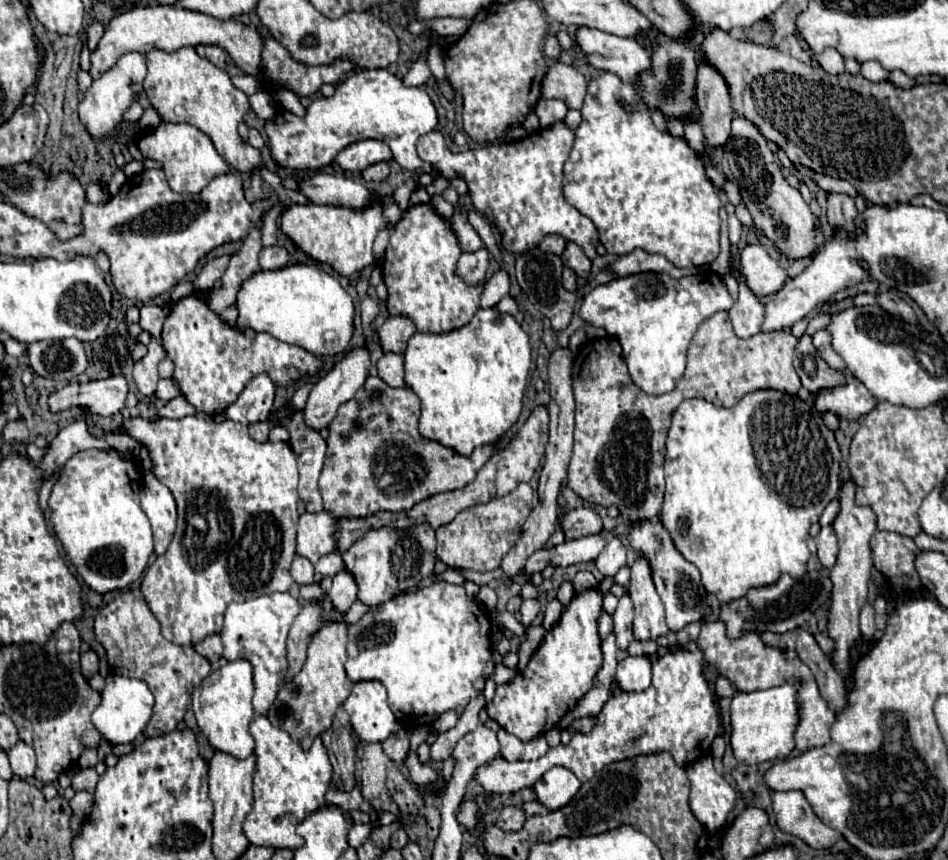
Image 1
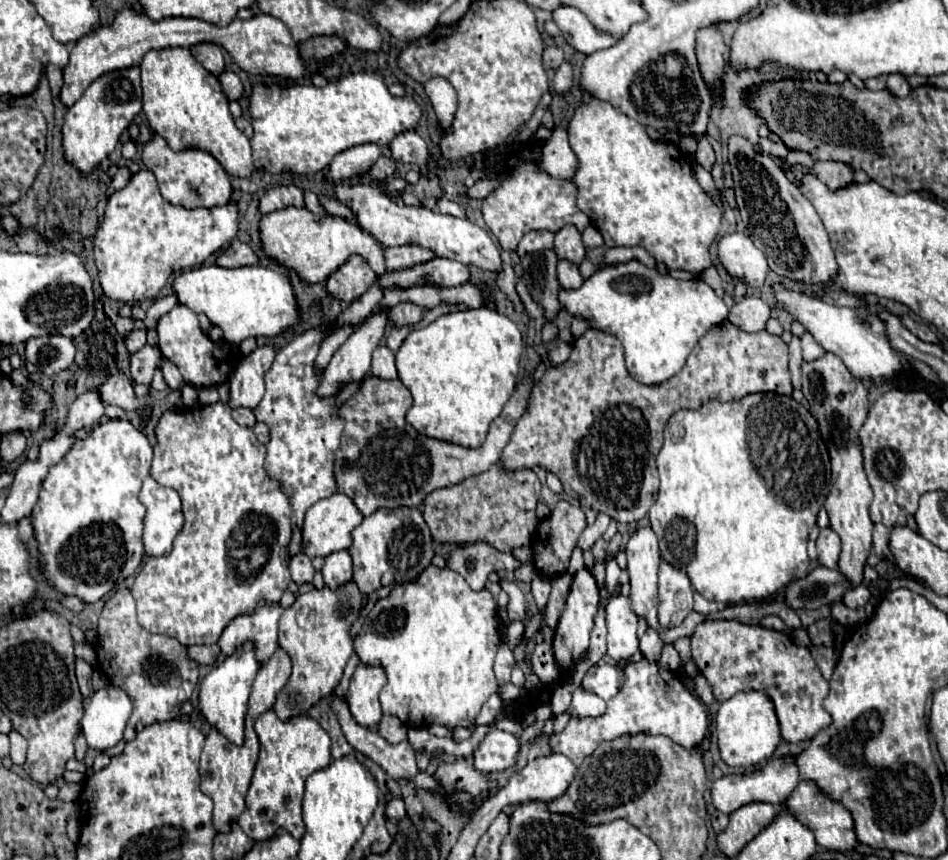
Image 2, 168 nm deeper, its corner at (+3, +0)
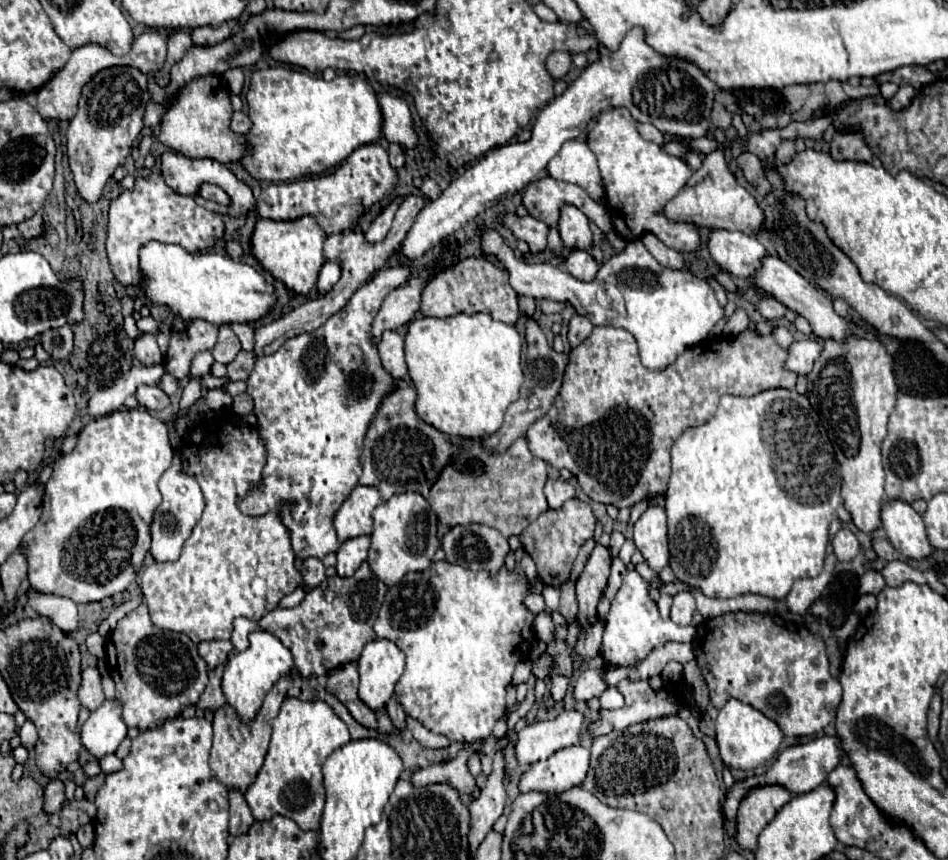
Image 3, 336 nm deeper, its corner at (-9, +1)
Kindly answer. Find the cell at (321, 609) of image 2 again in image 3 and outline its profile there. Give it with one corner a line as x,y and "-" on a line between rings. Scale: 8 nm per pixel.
363,562
351,578
325,578
317,588
305,594
299,606
277,608
265,614
265,618
259,622
271,634
275,634
285,648
291,650
299,676
325,676
339,666
357,662
363,646
375,638
373,624
377,620
385,592
387,586
377,576
373,576
367,562

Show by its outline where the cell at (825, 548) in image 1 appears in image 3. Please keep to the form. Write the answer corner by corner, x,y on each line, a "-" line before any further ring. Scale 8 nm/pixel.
843,526
833,536
833,552
835,552
839,562
851,562
859,554
859,550
861,550
859,540
857,540
857,536
847,526

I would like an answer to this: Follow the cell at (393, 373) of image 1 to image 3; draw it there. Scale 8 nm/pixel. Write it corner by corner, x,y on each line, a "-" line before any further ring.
387,330
379,342
379,358
383,368
395,378
405,378
407,376
407,364
405,364
405,356
403,356
403,338
393,332

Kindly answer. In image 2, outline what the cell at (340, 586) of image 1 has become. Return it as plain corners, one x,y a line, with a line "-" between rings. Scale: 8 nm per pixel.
335,551
333,555
325,557
325,565
321,569
325,585
335,589
351,579
351,555
349,551

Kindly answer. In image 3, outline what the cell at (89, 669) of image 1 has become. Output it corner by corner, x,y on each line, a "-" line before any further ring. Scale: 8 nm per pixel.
85,668
81,676
83,676
83,682
81,682
81,690
79,690
79,700
85,708
89,708
93,712
105,700
105,694
101,690
101,674
97,668

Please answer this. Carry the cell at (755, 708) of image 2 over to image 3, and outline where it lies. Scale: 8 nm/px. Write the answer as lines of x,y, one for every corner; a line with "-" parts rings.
731,698
721,708
721,712
715,720
715,728
717,728
719,756
721,756
723,764
727,764
731,768
741,768
741,770
751,770
751,768
763,766
767,760
771,760
777,754
779,744
783,740
783,732
777,726
777,722
767,718
757,708
741,702
741,700
735,700
735,698

